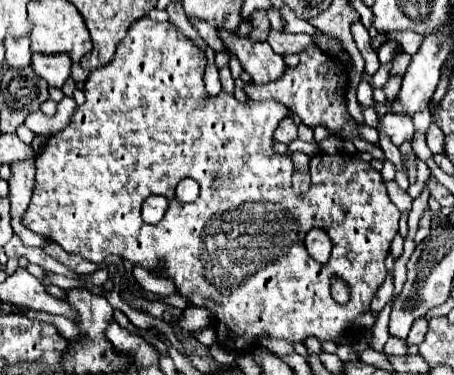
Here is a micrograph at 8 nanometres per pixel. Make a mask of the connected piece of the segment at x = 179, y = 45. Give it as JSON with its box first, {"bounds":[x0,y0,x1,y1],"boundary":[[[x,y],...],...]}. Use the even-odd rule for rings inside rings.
{"bounds":[23,16,399,352],"boundary":[[[149,16],[143,20],[137,20],[131,24],[127,36],[119,42],[119,48],[111,60],[111,64],[105,64],[103,68],[97,68],[91,72],[89,80],[85,82],[85,102],[75,108],[75,114],[67,128],[63,128],[59,134],[49,136],[47,146],[43,152],[37,156],[37,174],[35,174],[35,190],[29,202],[27,212],[23,214],[23,224],[33,230],[35,234],[43,238],[51,238],[57,242],[65,252],[83,256],[85,260],[91,260],[95,264],[101,264],[101,258],[109,254],[117,254],[121,258],[127,258],[131,264],[141,264],[147,270],[157,270],[157,264],[165,266],[165,276],[171,278],[177,284],[177,290],[181,296],[189,298],[195,306],[209,308],[215,314],[215,334],[217,342],[223,344],[229,350],[245,352],[249,350],[255,342],[259,342],[261,334],[269,334],[275,338],[283,338],[289,342],[303,342],[307,336],[315,336],[321,342],[337,338],[349,328],[349,324],[363,312],[369,312],[369,304],[379,290],[379,286],[385,280],[385,258],[389,254],[389,246],[399,230],[399,210],[397,206],[389,200],[389,194],[385,190],[385,182],[377,170],[371,168],[369,162],[363,162],[359,156],[347,156],[347,154],[317,154],[311,158],[311,186],[305,194],[297,196],[291,188],[291,174],[293,174],[293,160],[287,154],[277,154],[273,150],[273,132],[277,124],[289,116],[289,108],[283,106],[277,100],[263,100],[263,102],[239,102],[235,100],[233,94],[229,92],[219,92],[219,96],[207,96],[205,86],[203,86],[203,72],[205,72],[205,52],[195,46],[193,40],[189,40],[181,30],[177,30],[171,22],[153,22]],[[181,178],[193,178],[201,186],[199,200],[193,204],[183,204],[175,198],[175,188],[181,182]],[[149,196],[165,196],[169,200],[169,208],[163,216],[161,222],[157,224],[145,224],[141,218],[141,204]],[[311,228],[321,228],[327,232],[331,238],[331,258],[327,264],[315,262],[307,250],[305,250],[305,234]],[[331,276],[337,276],[347,282],[349,286],[349,302],[347,304],[337,304],[331,298]]]}

